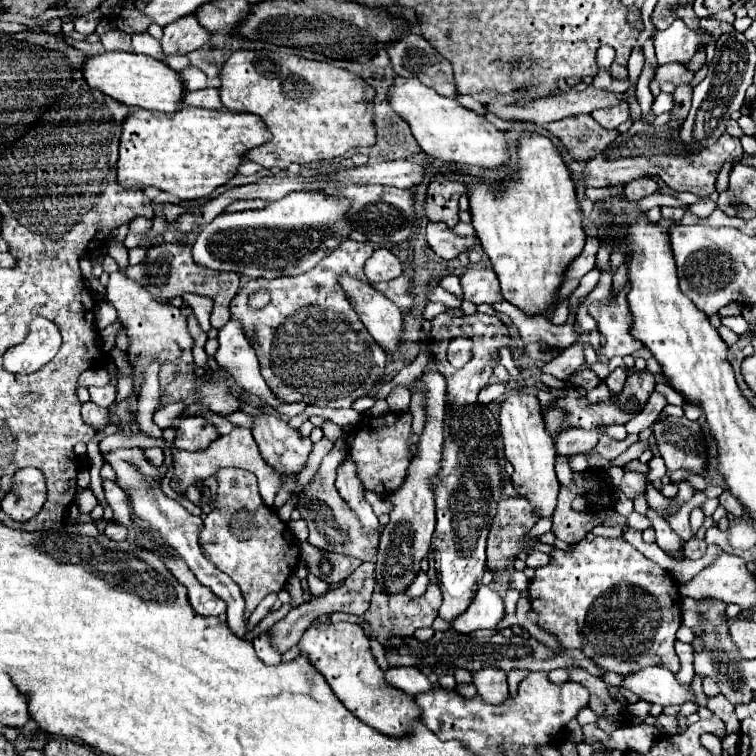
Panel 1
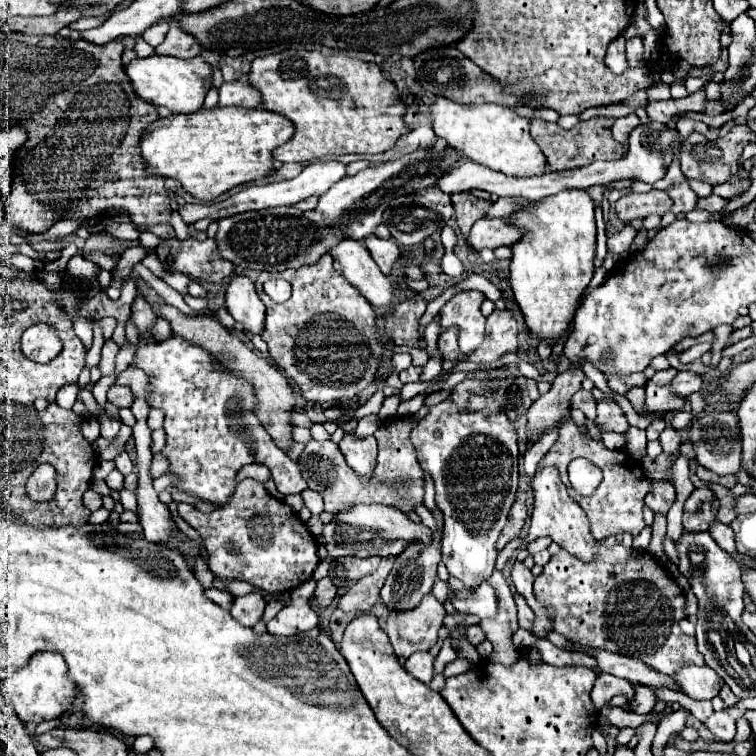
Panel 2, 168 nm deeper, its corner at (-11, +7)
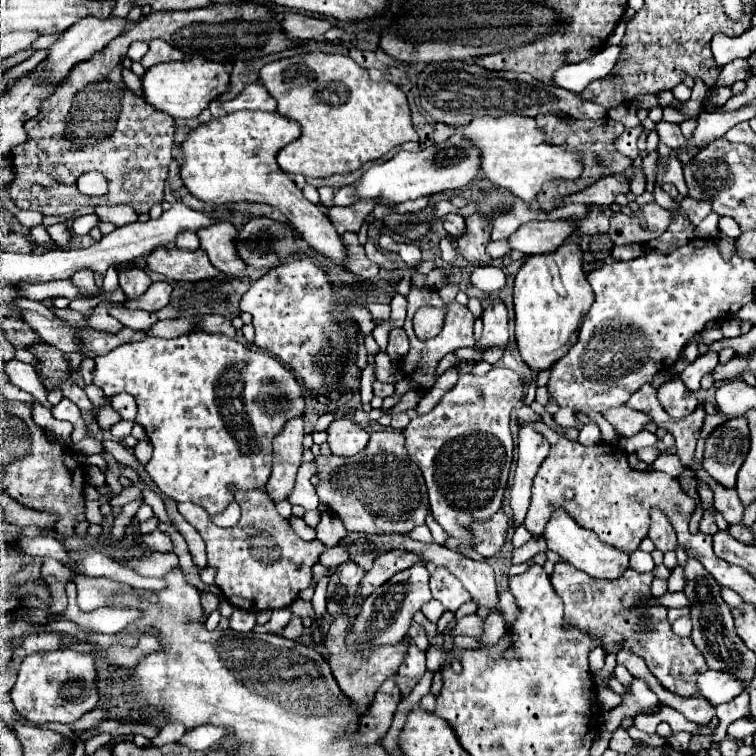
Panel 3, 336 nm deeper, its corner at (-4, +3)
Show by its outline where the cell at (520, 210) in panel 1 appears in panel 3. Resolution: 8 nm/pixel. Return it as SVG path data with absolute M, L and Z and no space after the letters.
M572 235L556 251L524 257L522 267L514 277L514 333L520 355L532 371L550 369L578 339L580 319L588 313L594 299L582 263L580 235Z

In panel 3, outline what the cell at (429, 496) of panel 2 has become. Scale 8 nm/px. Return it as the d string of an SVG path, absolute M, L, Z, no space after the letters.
M428 515L428 517L426 517L426 525L428 525L428 529L432 531L434 541L444 545L444 543L446 543L446 539L448 539L448 535L446 535L446 533L444 533L444 529L442 529L442 527L440 527L440 525L434 521L434 517L432 517L432 515Z

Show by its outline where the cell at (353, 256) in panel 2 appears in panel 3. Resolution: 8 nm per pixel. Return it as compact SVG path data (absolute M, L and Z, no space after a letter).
M234 111L218 119L210 119L208 123L200 123L190 129L186 139L180 143L184 155L180 179L190 195L204 203L222 205L258 201L278 207L316 253L340 267L346 267L348 249L342 235L338 235L328 215L320 211L318 205L310 203L276 163L276 153L296 137L300 137L300 125L282 117L277 111Z

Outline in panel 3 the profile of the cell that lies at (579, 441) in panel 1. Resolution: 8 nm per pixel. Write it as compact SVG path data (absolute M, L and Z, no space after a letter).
M610 407L604 409L602 417L622 435L622 437L632 437L642 431L642 427L650 421L650 417L642 411L630 409L630 407Z

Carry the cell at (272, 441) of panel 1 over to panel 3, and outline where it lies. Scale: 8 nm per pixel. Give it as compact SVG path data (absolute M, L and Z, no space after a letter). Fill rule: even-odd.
M394 429L376 431L370 435L370 445L352 459L336 455L320 455L314 459L320 483L316 493L320 503L326 505L336 517L342 519L348 531L360 533L384 533L398 531L408 533L416 525L422 525L428 515L428 493L422 471L410 461L404 449L404 435ZM342 467L344 473L342 475Z

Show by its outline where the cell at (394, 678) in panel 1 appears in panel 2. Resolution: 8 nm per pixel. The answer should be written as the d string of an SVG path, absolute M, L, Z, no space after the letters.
M419 651L413 653L407 661L405 661L405 671L411 673L415 679L419 679L421 683L429 683L433 679L433 655L427 651Z

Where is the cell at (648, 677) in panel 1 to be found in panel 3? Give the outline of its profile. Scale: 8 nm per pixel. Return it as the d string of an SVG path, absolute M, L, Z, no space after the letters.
M720 671L700 673L696 685L698 685L698 695L708 699L710 705L720 705L744 691L744 687L740 687L740 683L732 679L732 675L722 675Z

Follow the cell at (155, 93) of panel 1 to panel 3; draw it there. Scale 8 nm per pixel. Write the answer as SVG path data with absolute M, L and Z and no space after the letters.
M190 57L186 61L174 63L158 63L142 75L142 93L144 101L154 109L168 113L174 119L196 119L208 103L226 91L230 79L228 71L222 63L214 63L202 57Z

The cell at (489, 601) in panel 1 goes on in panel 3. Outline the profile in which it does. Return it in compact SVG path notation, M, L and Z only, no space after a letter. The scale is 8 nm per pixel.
M436 569L436 573L432 573L430 591L432 591L432 597L438 599L452 613L460 605L472 601L472 595L468 595L468 591L464 591L462 583L450 571L444 571L444 569Z

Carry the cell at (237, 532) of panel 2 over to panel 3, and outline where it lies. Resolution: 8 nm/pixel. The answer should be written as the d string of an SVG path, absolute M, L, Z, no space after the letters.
M250 489L236 493L236 501L242 507L242 517L234 527L218 527L210 521L210 515L194 503L180 503L182 517L202 535L206 543L208 567L216 569L216 585L226 599L246 611L282 609L288 607L302 589L312 581L312 565L322 553L322 543L302 541L292 529L288 519L278 515L274 503L264 491Z

